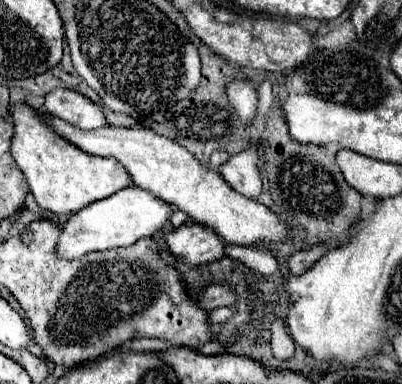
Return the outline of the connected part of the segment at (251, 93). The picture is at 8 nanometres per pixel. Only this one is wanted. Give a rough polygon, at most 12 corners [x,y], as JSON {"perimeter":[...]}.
{"perimeter":[[232,80],[226,96],[242,124],[252,126],[258,86]]}

